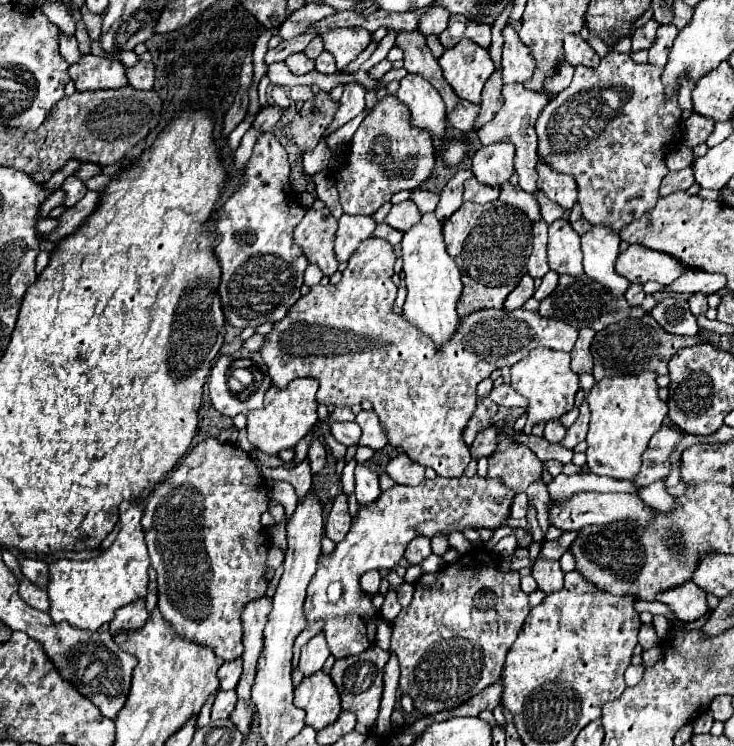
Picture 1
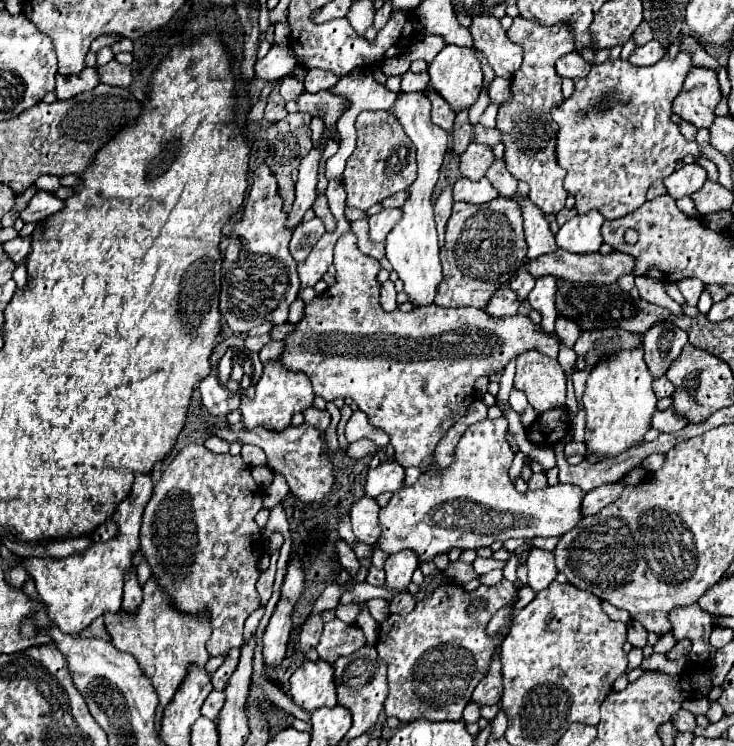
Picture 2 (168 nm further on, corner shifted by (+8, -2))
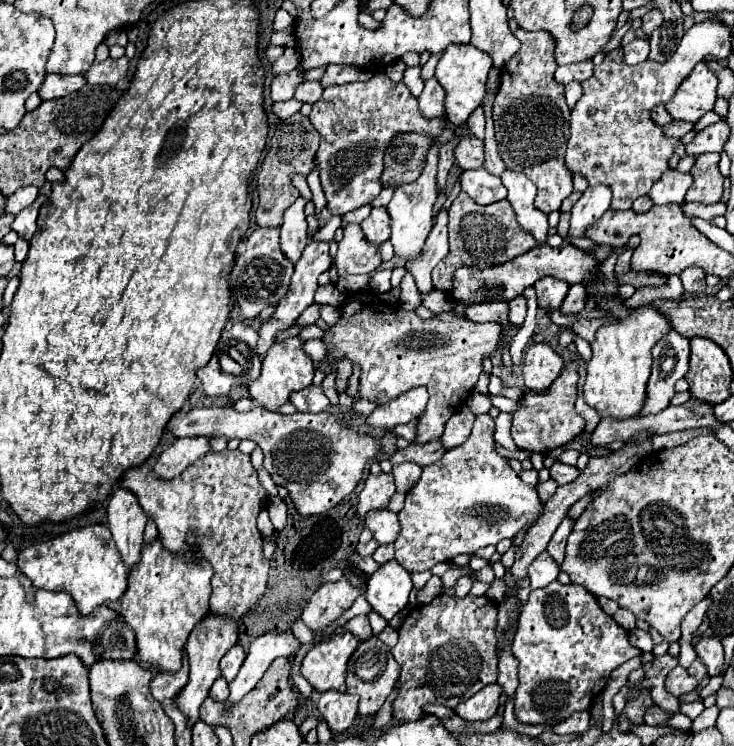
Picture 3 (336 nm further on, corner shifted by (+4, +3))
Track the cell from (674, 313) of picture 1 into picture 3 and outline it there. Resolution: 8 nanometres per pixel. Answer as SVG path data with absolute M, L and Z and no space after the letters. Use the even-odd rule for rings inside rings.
M672 330L666 338L662 338L654 346L652 354L654 362L652 374L648 378L648 398L644 410L638 416L658 414L670 406L670 400L676 394L674 384L688 372L688 356L690 356L688 338Z

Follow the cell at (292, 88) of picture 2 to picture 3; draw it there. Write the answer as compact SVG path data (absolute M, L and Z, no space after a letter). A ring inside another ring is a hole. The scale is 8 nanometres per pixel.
M304 82L298 86L294 98L300 100L300 102L308 102L308 104L314 104L322 98L322 84L320 82Z

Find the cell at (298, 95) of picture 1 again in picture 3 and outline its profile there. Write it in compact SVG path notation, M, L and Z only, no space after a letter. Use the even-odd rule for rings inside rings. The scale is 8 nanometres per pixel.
M376 74L366 82L324 88L320 102L312 106L310 122L320 134L316 164L332 216L344 216L350 210L370 204L380 194L384 150L396 134L418 132L438 138L446 126L444 118L424 118L410 90L402 82L392 82L386 74Z

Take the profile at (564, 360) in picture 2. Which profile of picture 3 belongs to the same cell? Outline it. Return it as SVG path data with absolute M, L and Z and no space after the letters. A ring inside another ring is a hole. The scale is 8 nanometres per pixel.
M546 276L546 278L540 278L536 284L536 294L538 294L538 306L542 310L556 310L560 308L570 284L564 282L564 280L556 280L552 276Z

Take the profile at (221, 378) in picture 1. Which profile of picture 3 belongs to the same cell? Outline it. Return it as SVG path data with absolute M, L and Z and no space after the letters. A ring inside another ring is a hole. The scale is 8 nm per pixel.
M216 354L212 356L212 360L204 368L198 370L198 378L200 378L200 382L204 386L204 392L208 396L228 396L232 386L242 382L238 376L222 372Z

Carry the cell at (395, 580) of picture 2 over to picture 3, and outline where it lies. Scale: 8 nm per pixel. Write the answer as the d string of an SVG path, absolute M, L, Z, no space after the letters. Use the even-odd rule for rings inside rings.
M396 562L382 564L368 580L366 600L370 608L390 622L408 604L408 594L412 592L410 574Z

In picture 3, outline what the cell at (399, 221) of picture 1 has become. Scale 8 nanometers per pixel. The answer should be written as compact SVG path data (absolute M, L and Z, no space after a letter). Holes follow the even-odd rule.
M372 208L370 216L362 220L360 226L362 226L364 238L370 244L382 244L390 238L390 218L386 208Z

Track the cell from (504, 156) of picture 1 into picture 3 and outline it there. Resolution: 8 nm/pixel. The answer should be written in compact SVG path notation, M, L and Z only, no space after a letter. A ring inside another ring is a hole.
M460 136L460 142L456 144L456 150L454 150L454 158L462 170L472 170L482 166L484 142L474 136Z

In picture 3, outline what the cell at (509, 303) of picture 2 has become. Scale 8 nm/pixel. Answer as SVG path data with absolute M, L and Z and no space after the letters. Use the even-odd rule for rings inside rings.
M482 302L464 308L464 316L472 322L500 322L508 316L508 302Z

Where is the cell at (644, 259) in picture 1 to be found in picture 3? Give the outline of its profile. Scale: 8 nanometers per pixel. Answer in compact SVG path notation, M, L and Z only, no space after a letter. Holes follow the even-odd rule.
M548 244L544 246L536 246L532 250L528 250L526 254L520 254L504 264L496 264L496 266L488 266L484 270L478 268L470 268L470 266L462 266L454 272L452 276L452 302L456 304L476 304L476 302L494 302L494 300L502 300L502 302L510 302L512 298L520 296L524 288L534 286L536 280L544 278L544 276L554 276L560 280L566 280L568 284L578 284L584 282L592 276L596 262L588 252L582 252L580 248L566 244L560 248L552 248Z

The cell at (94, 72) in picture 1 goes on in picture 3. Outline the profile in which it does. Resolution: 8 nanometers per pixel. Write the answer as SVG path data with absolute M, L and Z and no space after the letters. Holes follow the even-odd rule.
M46 74L44 78L44 86L40 86L38 94L42 100L56 100L56 98L64 98L72 92L76 92L78 88L82 88L86 84L84 76L76 74L76 76L62 76L62 74Z

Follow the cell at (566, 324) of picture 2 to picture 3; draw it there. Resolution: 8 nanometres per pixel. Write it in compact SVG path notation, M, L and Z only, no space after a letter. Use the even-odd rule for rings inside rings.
M572 284L568 290L568 296L564 298L564 302L560 306L560 312L562 314L580 314L586 306L586 298L588 298L586 286L584 284Z

